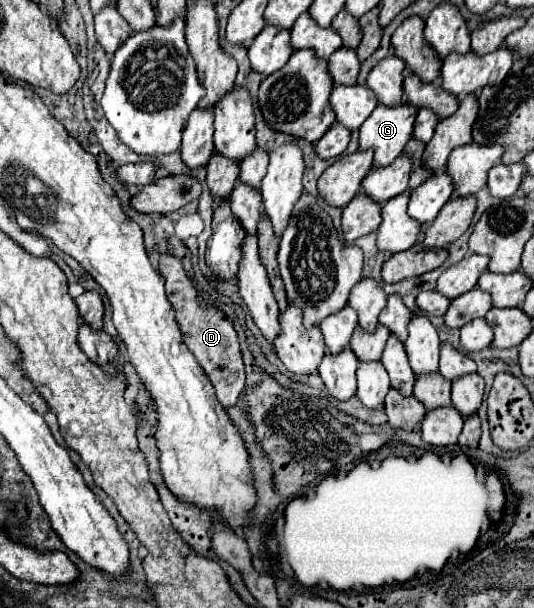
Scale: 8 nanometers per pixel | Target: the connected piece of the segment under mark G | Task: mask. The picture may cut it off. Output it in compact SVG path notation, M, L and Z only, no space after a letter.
M377 105L373 115L359 129L361 149L375 151L375 165L383 167L403 151L405 143L413 137L413 123L419 109L415 105Z

